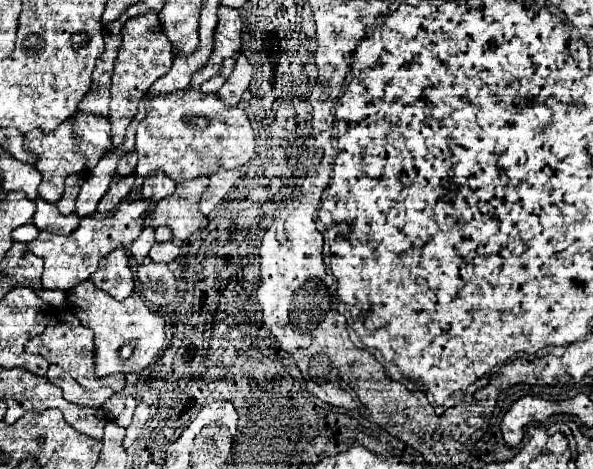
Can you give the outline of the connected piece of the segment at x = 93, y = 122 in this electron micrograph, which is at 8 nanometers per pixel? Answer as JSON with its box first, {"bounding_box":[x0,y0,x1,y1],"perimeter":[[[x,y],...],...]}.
{"bounding_box":[26,111,112,203],"perimeter":[[[76,111],[74,117],[62,121],[54,131],[42,133],[42,131],[30,131],[26,133],[26,147],[38,155],[36,169],[42,175],[42,183],[38,187],[38,195],[50,203],[56,203],[62,197],[64,191],[64,179],[70,173],[86,173],[98,161],[102,159],[102,153],[106,153],[112,147],[110,139],[110,119],[102,115],[86,115],[84,111]]]}

